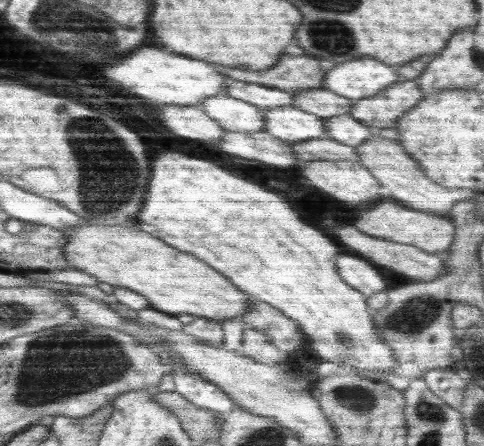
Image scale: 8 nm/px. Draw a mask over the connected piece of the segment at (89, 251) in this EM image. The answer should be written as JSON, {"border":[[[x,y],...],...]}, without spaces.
{"border":[[[126,224],[124,225],[84,225],[82,228],[74,228],[74,230],[64,231],[65,234],[68,234],[68,246],[65,249],[67,252],[68,262],[71,262],[72,269],[82,271],[90,276],[96,277],[99,282],[106,282],[106,284],[111,284],[112,286],[122,286],[127,288],[130,292],[141,296],[149,301],[150,307],[154,308],[157,311],[166,313],[167,315],[180,316],[182,314],[188,314],[193,316],[198,316],[202,318],[209,318],[210,320],[215,320],[216,322],[222,322],[224,320],[232,319],[240,315],[248,314],[252,312],[252,301],[250,301],[250,296],[244,293],[240,288],[236,287],[235,284],[232,284],[231,281],[223,276],[220,272],[217,272],[214,268],[208,266],[207,263],[198,260],[196,256],[188,254],[186,252],[180,252],[176,248],[173,248],[171,245],[168,245],[165,241],[162,241],[160,238],[153,236],[150,232],[143,227],[142,230],[135,228],[128,228]]]}

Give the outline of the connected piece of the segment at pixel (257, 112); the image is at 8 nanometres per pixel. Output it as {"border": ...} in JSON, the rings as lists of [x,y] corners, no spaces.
{"border":[[[214,95],[201,102],[201,109],[224,130],[232,132],[265,131],[263,109],[228,95]]]}

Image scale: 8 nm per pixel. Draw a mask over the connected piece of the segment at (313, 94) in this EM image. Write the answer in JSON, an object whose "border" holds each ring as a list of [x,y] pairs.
{"border":[[[322,87],[292,93],[292,106],[322,119],[324,117],[349,115],[349,108],[354,102],[353,99],[344,98],[344,96],[330,92]]]}

